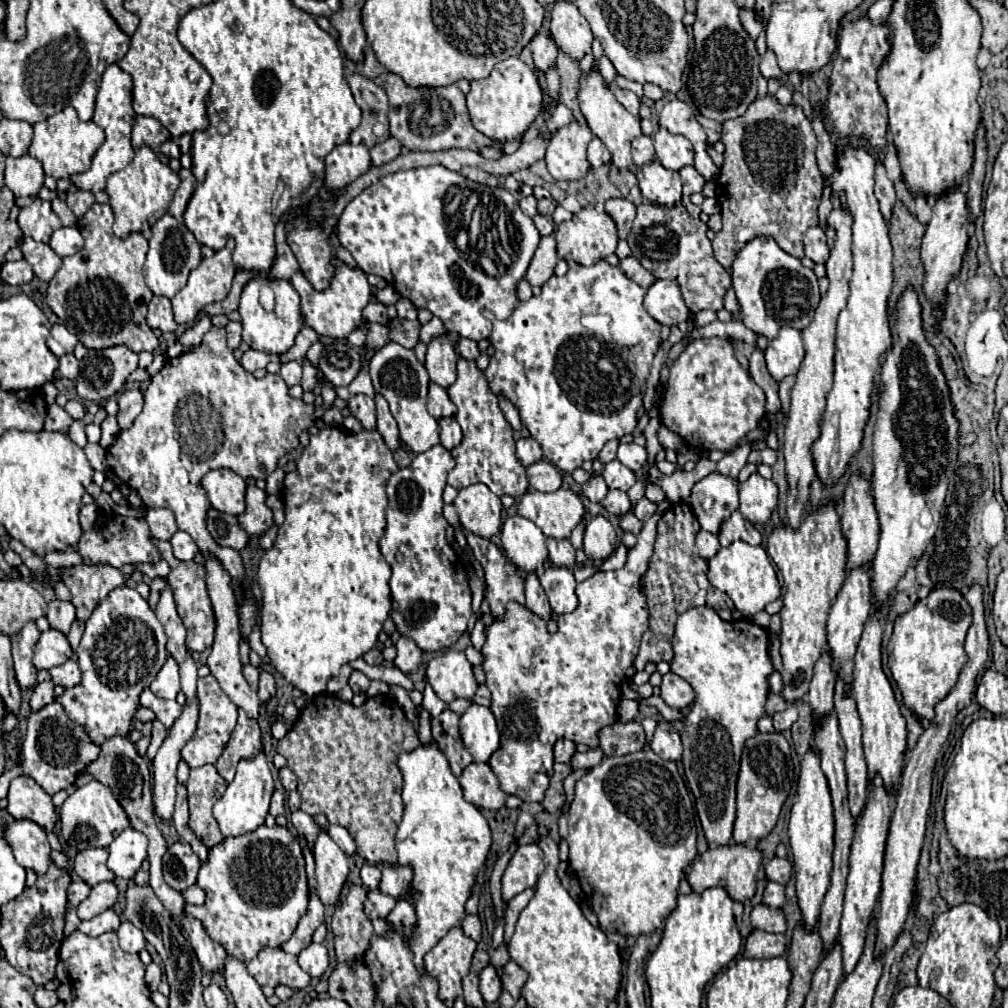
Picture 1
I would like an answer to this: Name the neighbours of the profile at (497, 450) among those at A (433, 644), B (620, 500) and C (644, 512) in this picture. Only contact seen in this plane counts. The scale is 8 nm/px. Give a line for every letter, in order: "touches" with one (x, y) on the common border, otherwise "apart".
A: touches (452, 467)
B: apart
C: apart

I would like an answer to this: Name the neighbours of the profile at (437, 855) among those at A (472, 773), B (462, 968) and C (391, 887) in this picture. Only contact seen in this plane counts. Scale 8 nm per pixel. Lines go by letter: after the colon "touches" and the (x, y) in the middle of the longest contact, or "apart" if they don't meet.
A: touches (465, 798)
B: touches (434, 945)
C: touches (411, 876)

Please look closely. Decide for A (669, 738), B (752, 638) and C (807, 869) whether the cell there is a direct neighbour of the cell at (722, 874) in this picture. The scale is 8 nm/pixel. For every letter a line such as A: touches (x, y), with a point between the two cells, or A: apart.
A: apart
B: touches (720, 845)
C: apart

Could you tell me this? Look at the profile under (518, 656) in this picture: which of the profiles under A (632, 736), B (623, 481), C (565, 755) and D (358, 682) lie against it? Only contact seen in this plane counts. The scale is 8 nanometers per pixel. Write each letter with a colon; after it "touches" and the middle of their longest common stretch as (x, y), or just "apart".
A: touches (602, 729)
B: apart
C: touches (556, 741)
D: apart

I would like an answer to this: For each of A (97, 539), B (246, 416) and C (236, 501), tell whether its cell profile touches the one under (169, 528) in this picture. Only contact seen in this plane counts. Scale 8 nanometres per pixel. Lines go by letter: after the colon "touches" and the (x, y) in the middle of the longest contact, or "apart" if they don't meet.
A: touches (148, 526)
B: touches (167, 509)
C: apart

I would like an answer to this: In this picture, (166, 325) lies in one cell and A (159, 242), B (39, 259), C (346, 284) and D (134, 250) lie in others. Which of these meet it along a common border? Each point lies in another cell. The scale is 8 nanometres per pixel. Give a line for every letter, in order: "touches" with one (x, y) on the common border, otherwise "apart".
A: touches (163, 295)
B: apart
C: apart
D: touches (146, 313)

